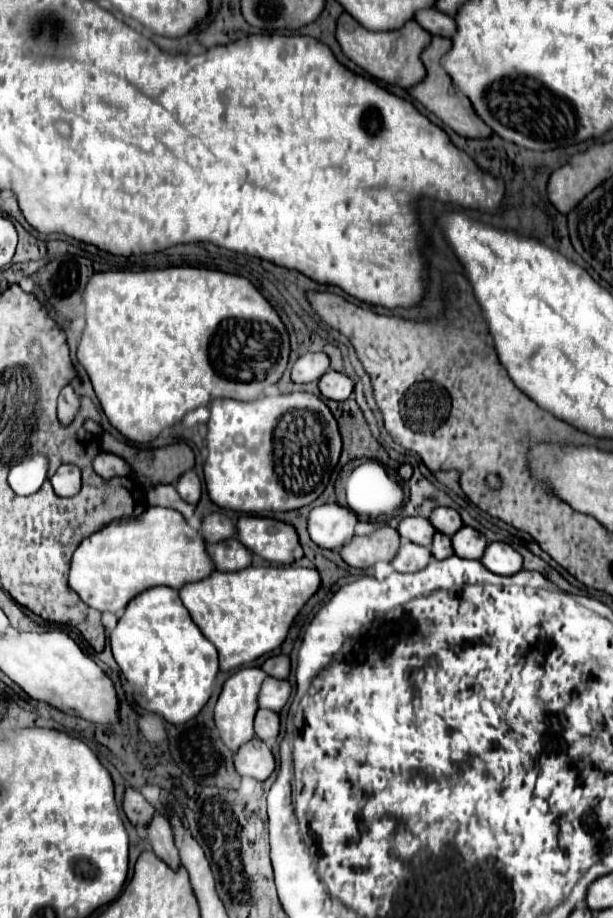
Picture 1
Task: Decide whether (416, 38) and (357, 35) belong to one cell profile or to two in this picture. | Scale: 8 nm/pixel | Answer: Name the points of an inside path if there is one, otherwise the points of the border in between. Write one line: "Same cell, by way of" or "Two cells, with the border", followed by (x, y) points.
Same cell, by way of (387, 38)

